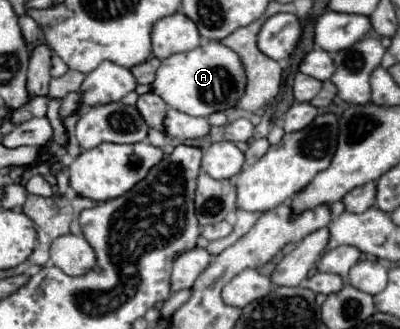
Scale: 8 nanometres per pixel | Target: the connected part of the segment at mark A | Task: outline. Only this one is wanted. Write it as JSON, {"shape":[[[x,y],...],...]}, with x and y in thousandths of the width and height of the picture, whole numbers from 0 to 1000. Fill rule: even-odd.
{"shape":[[[523,125],[513,143],[488,143],[468,161],[438,161],[408,179],[378,271],[443,337],[483,356],[523,356],[538,337],[588,325],[593,301],[603,301],[603,289],[613,283],[613,252],[618,240],[603,173],[553,125]]]}

